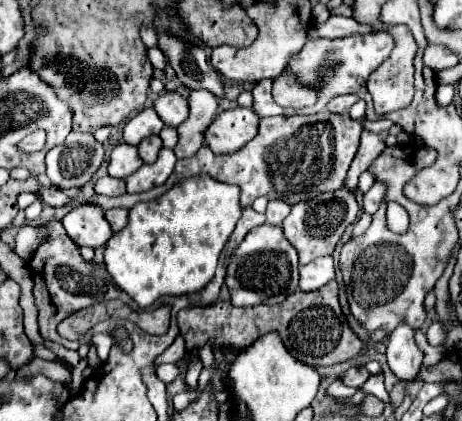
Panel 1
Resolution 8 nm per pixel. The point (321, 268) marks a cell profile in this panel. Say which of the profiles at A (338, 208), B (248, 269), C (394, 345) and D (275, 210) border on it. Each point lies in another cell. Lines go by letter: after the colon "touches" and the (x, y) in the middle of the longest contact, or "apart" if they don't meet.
A: touches (314, 259)
B: touches (299, 277)
C: apart
D: apart

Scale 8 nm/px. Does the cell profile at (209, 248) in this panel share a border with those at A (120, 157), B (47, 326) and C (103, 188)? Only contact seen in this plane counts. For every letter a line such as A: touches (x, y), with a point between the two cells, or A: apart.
A: apart
B: touches (112, 277)
C: apart

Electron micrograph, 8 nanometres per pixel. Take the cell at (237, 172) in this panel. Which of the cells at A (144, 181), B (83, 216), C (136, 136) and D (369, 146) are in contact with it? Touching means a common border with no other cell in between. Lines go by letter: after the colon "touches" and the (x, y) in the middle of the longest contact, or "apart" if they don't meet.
A: touches (155, 186)
B: touches (96, 204)
C: apart
D: touches (354, 156)

